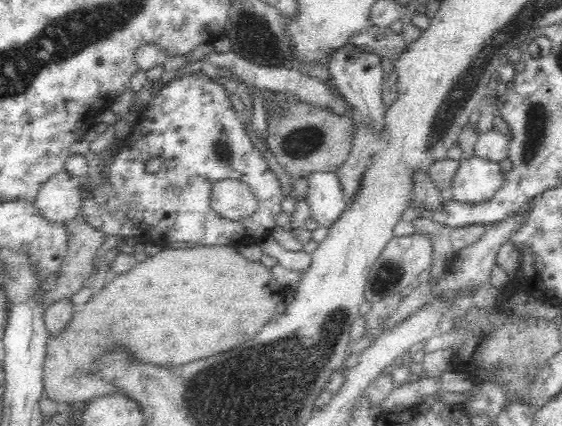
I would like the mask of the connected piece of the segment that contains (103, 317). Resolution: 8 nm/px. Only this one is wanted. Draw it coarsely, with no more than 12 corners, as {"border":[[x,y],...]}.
{"border":[[234,245],[151,249],[48,341],[45,396],[117,391],[111,341],[183,365],[257,335],[283,288]]}

